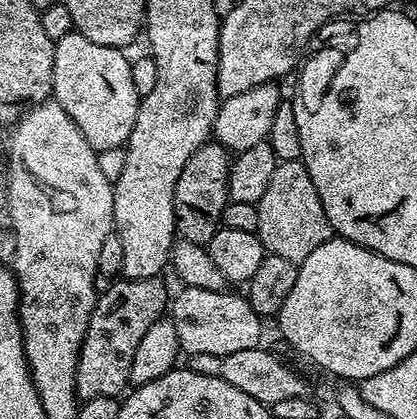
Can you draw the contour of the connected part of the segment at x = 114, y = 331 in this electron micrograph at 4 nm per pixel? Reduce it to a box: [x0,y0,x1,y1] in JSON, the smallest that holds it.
[75,277,169,401]

